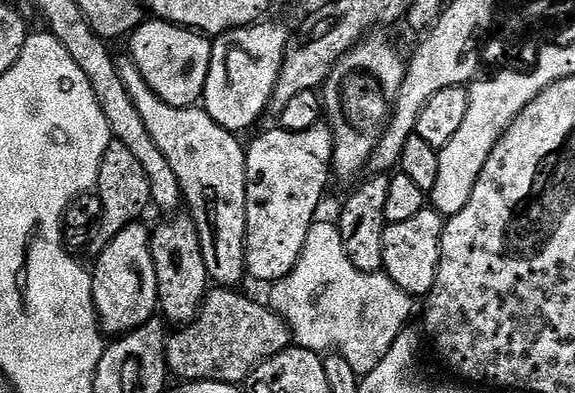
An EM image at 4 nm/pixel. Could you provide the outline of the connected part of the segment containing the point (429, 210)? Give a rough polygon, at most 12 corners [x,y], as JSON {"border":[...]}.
{"border":[[430,206],[383,230],[383,272],[426,298],[445,217]]}

